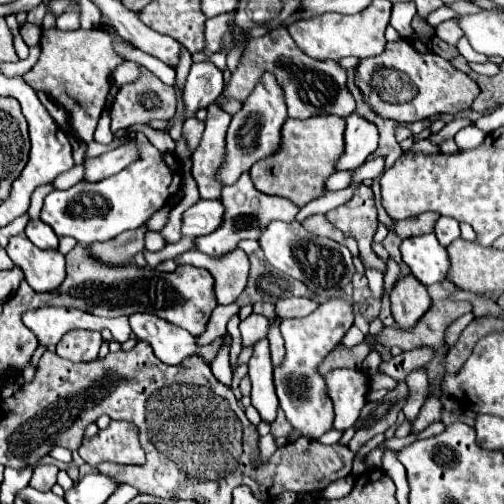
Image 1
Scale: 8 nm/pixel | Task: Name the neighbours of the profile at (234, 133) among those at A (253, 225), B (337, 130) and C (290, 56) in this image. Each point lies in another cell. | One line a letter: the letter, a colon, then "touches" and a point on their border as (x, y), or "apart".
A: touches (236, 179)
B: touches (276, 149)
C: touches (277, 83)

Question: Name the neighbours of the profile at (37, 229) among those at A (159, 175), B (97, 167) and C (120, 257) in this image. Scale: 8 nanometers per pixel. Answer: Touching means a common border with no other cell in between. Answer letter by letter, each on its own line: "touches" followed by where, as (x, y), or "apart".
A: touches (49, 227)
B: apart
C: apart

